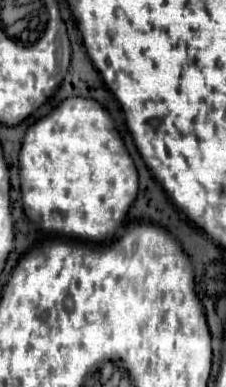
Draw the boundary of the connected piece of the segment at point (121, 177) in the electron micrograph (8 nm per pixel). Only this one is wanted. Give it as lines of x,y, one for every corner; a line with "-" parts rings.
70,96
26,130
20,148
20,188
24,212
42,230
94,242
108,242
116,236
116,230
136,198
138,174
108,110
92,98

